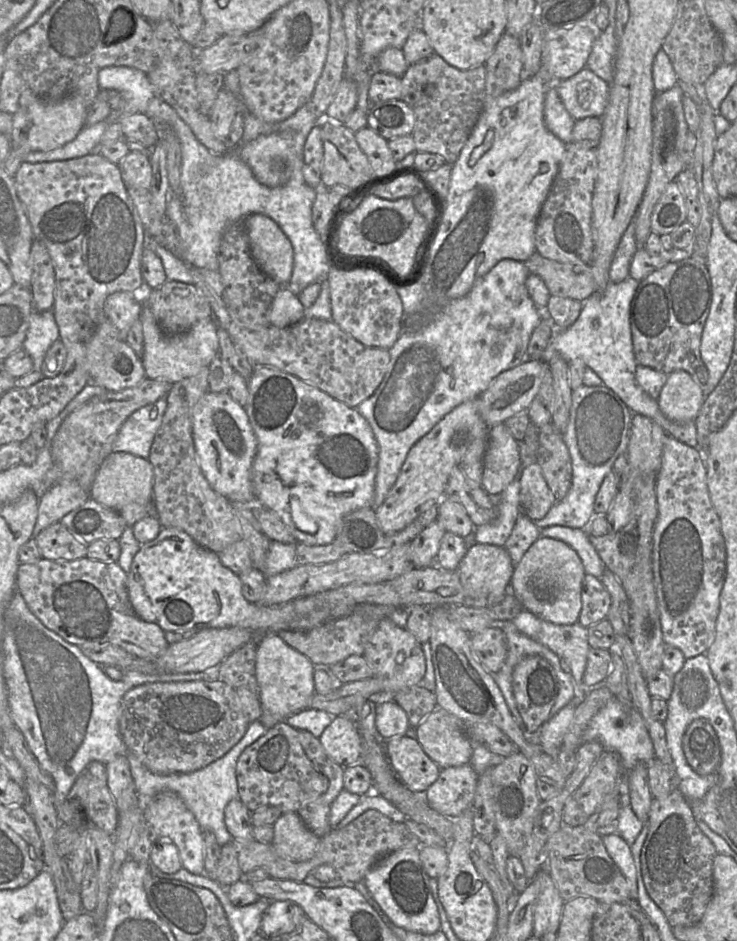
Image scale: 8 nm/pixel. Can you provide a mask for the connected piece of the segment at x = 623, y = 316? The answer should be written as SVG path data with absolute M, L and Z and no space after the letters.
M628 277L619 283L609 283L601 292L592 294L582 303L578 319L564 330L555 329L555 334L540 360L549 364L554 355L560 355L568 363L575 359L584 362L603 381L603 385L615 392L634 414L650 418L665 432L682 443L697 448L696 423L676 423L668 420L661 412L656 399L651 398L637 383L637 363L633 352L630 326L630 304L639 285L638 280Z

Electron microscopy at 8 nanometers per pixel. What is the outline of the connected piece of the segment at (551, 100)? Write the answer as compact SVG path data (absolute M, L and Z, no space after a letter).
M554 85L546 91L543 114L547 129L568 146L572 140L575 119L566 110Z

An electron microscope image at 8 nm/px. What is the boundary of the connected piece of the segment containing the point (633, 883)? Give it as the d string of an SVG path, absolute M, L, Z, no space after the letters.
M618 833L604 835L602 836L602 841L608 854L619 867L629 884L630 898L637 900L637 878L631 853L631 845L629 845Z

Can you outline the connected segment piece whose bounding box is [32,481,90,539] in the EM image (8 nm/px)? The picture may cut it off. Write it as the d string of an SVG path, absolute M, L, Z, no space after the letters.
M60 481L39 499L37 521L32 538L46 527L59 522L66 514L81 506L90 498L90 491L85 490L75 481Z

